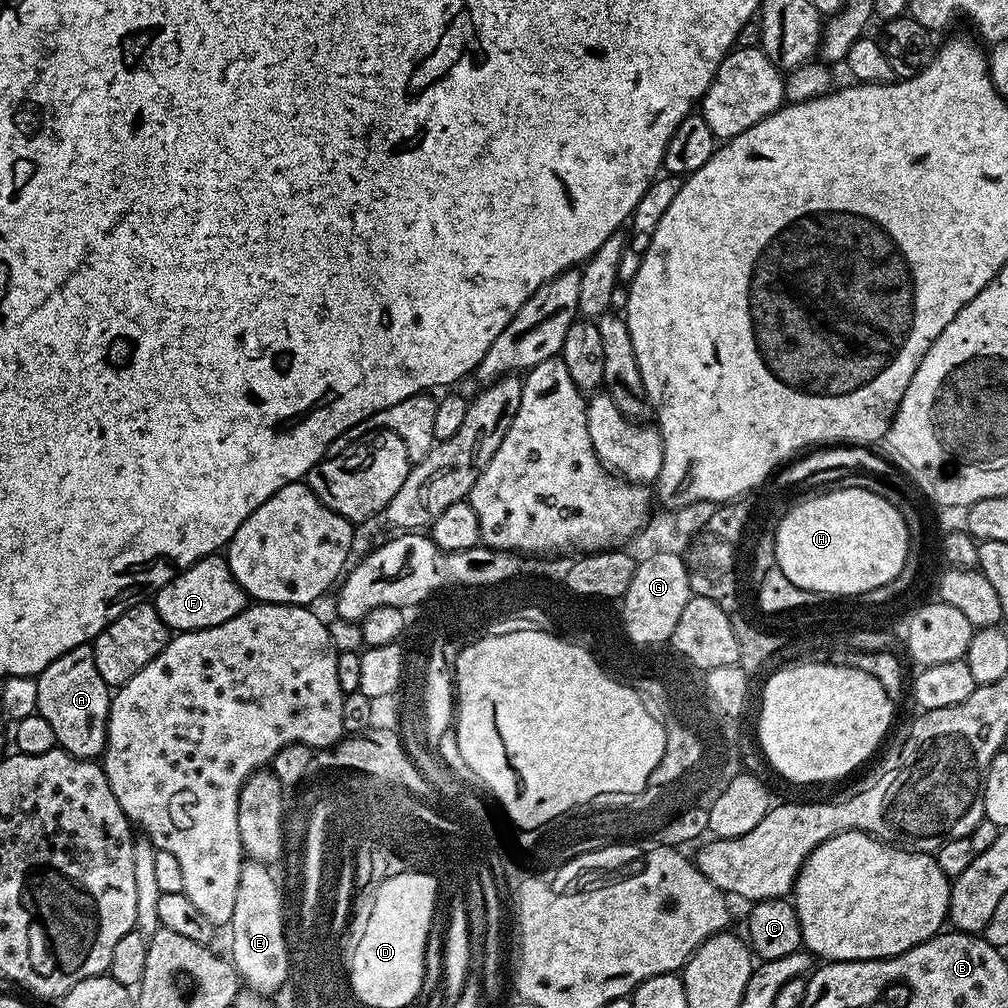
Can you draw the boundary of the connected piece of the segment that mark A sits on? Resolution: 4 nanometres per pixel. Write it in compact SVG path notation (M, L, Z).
M91 643L78 646L50 662L50 666L35 677L35 682L38 686L36 712L50 722L58 747L79 760L103 757L112 696L109 684L98 674Z

